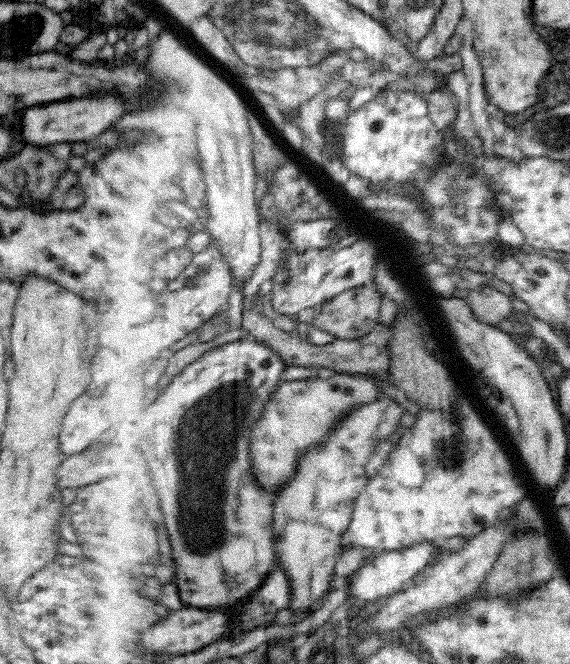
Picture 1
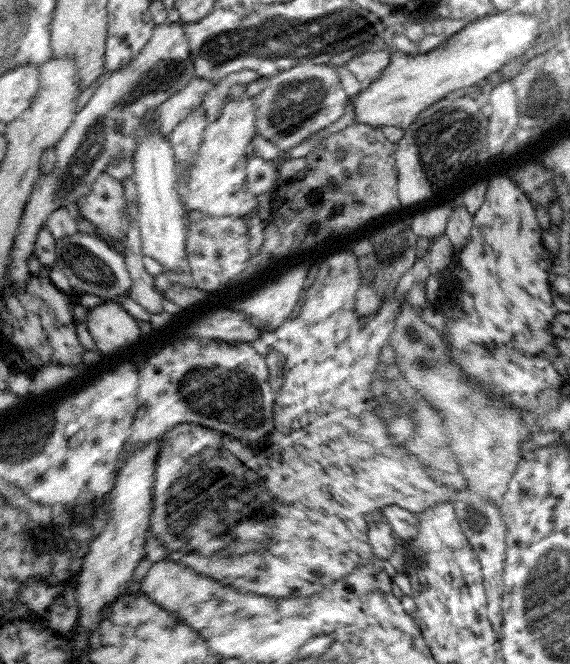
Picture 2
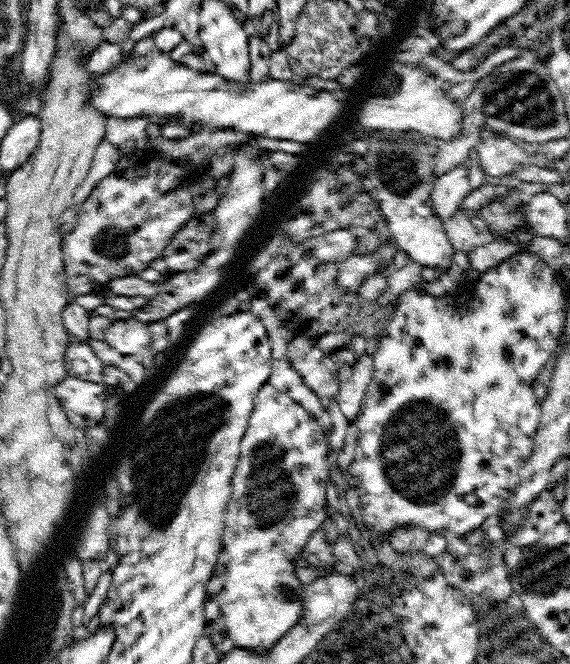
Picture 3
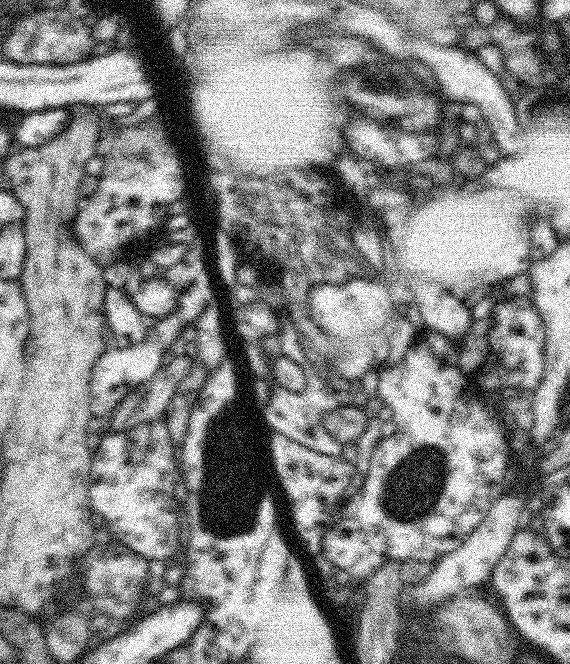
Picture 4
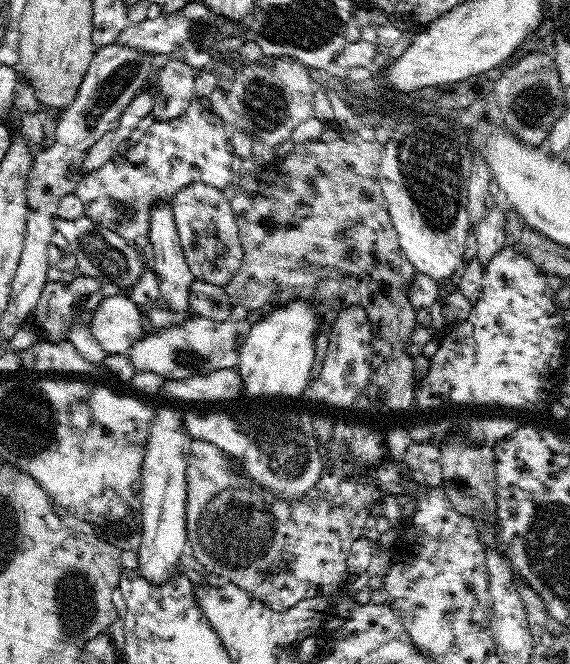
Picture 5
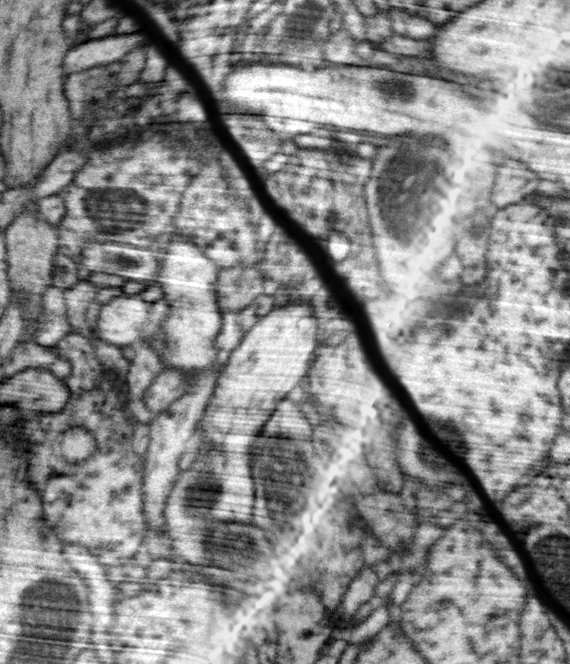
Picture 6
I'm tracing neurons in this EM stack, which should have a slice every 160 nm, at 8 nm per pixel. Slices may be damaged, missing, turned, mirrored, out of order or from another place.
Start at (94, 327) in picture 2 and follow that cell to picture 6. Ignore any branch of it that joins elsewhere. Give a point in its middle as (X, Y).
(123, 320)

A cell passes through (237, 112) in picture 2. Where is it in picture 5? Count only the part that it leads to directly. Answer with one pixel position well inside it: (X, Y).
(119, 198)

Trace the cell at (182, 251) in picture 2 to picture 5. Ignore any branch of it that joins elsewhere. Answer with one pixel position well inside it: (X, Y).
(171, 268)

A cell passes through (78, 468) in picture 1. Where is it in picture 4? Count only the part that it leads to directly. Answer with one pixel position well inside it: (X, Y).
(146, 403)

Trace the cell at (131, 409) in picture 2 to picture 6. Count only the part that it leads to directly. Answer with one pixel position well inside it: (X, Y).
(95, 503)

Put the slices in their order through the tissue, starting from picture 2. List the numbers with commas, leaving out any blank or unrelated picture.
2, 5, 6, 3, 4, 1

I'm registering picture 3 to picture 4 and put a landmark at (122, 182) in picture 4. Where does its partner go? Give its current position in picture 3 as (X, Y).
(100, 222)

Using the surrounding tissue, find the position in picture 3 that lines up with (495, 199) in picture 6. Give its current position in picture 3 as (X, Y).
(479, 185)

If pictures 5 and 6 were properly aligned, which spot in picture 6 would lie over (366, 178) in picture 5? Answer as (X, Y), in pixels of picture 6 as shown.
(343, 185)

